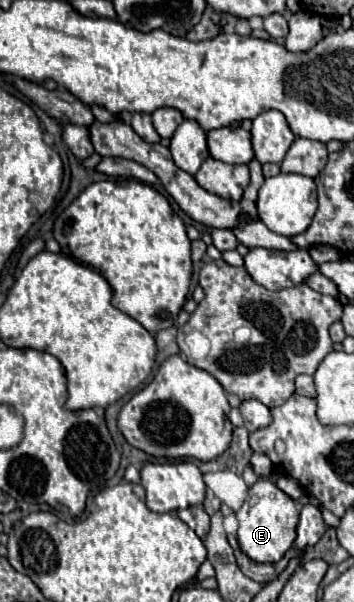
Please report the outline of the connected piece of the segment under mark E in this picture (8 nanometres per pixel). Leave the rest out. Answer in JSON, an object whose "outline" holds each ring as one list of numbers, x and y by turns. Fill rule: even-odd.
{"outline":[[260,478,246,494,246,500,242,508,236,512,236,518,240,522,238,526,238,544,240,550,258,564,278,562,286,554,286,550,294,544,296,538,296,526,298,526,298,508,296,502,286,496,280,488,276,488,274,482]]}

